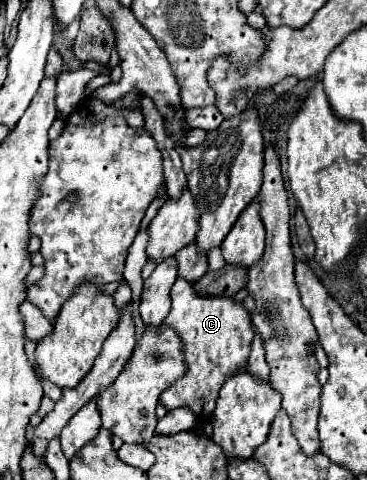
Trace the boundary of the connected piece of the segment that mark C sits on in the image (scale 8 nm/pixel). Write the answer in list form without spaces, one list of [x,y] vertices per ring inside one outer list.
[[[176,281],[172,287],[172,309],[162,325],[178,333],[188,369],[178,381],[162,391],[160,403],[168,411],[188,407],[200,421],[206,421],[216,407],[222,383],[248,367],[254,337],[250,313],[242,303],[236,303],[230,297],[194,297],[186,281]]]

